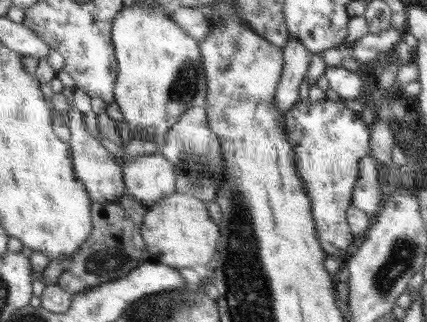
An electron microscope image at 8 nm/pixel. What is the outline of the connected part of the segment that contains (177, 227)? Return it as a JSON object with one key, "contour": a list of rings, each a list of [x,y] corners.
{"contour":[[[174,193],[147,207],[141,236],[156,262],[200,271],[212,260],[219,244],[219,226],[208,216],[206,205],[195,196]]]}

